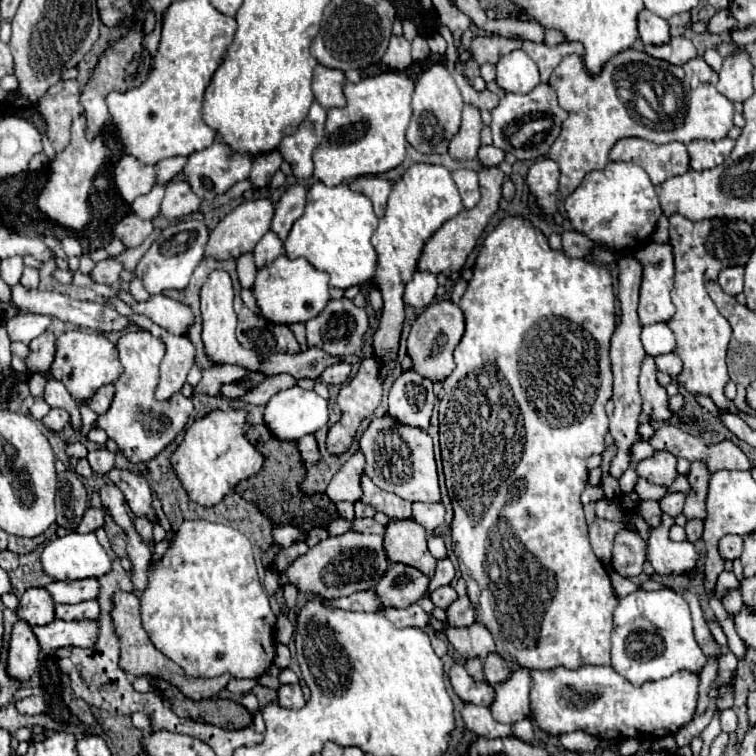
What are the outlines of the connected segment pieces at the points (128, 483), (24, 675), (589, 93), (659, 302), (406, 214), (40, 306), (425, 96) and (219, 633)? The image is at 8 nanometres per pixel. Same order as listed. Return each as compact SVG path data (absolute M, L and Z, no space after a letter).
M111 469L107 473L107 477L123 491L123 495L127 499L127 505L131 507L135 517L143 517L143 519L151 521L153 525L157 523L151 489L141 475L133 475L133 473L121 471L121 469Z
M17 621L11 631L9 651L7 651L7 675L21 683L27 683L35 669L39 667L39 643L31 631L31 625Z
M627 49L619 55L615 55L601 71L601 75L591 77L585 67L583 59L579 55L569 55L565 57L551 73L549 85L557 91L561 107L569 111L567 121L563 123L559 139L551 145L549 153L545 157L559 161L559 191L567 197L571 195L581 179L595 169L603 169L609 163L609 151L611 147L623 139L623 137L641 137L653 143L671 143L671 141L681 141L681 143L691 143L695 139L707 139L707 141L717 141L727 137L729 129L733 127L733 101L729 101L725 95L721 95L715 85L717 85L717 73L701 59L695 57L689 63L677 67L661 59L653 59L645 51L637 49Z
M649 243L635 253L643 265L641 293L639 293L639 319L643 325L669 321L673 317L671 289L673 289L673 247L669 243Z
M415 163L407 169L407 173L393 185L393 191L389 195L389 203L385 209L385 215L379 219L379 225L373 233L373 247L379 253L379 265L377 275L373 281L383 293L383 315L379 329L375 333L375 355L385 355L385 367L381 367L381 377L385 379L397 357L399 347L399 333L405 319L405 303L403 303L403 289L407 281L413 277L417 269L417 261L421 257L423 245L427 239L451 217L455 217L463 209L457 185L451 177L451 171L447 171L443 165L427 165L427 163Z
M21 283L11 287L11 303L15 307L19 307L21 313L43 313L43 315L53 315L61 321L79 325L79 327L89 327L89 329L97 329L97 331L121 331L123 327L129 325L129 319L119 315L111 305L107 303L89 303L89 301L79 301L79 299L71 299L67 295L55 293L55 291L41 291L41 289L29 289Z
M437 63L431 65L415 83L413 91L413 115L411 123L407 127L407 141L421 153L447 153L449 139L459 131L461 125L461 109L463 99L459 93L459 87L445 65Z
M185 521L179 527L179 531L175 533L175 539L173 539L171 547L167 549L167 553L163 555L163 559L153 563L153 567L149 571L149 587L141 595L141 619L143 619L143 627L149 633L153 645L163 655L167 655L171 661L175 661L191 677L217 677L217 675L223 675L229 671L235 679L257 679L259 675L265 673L265 669L269 665L273 665L273 659L275 659L275 637L273 635L275 635L277 617L273 615L273 611L269 607L269 595L265 593L265 589L259 583L249 539L229 525L219 525L219 523L211 523L211 521Z

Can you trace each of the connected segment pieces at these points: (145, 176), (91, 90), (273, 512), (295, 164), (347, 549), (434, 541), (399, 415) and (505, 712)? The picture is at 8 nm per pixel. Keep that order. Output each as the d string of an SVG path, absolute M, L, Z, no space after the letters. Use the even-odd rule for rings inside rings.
M123 155L115 163L115 183L121 197L127 203L133 203L135 197L149 193L151 187L157 183L157 167L143 165L133 155Z
M135 29L135 33L127 33L125 37L121 37L119 41L115 41L105 51L105 55L101 57L99 65L95 67L95 73L93 73L91 81L85 85L79 103L85 107L87 135L89 135L89 139L93 139L95 135L99 135L101 129L105 127L105 123L109 121L109 111L107 111L105 97L111 91L129 91L129 89L141 85L147 79L147 73L151 69L151 55L149 55L147 49L143 49L141 41L143 41L143 33L137 31L137 29Z
M251 425L251 427L247 427L245 437L259 449L259 453L261 453L263 459L265 459L265 463L263 463L263 467L261 467L261 471L259 471L257 475L253 475L251 479L247 479L245 483L239 483L239 485L235 487L235 491L237 491L245 501L253 503L253 505L255 505L265 517L269 517L275 525L293 525L293 527L297 527L299 531L305 531L303 535L307 535L307 531L311 531L311 529L315 529L315 527L327 527L333 519L339 517L335 503L333 503L327 495L307 497L307 495L299 489L299 483L301 483L303 477L305 477L305 463L303 463L299 451L297 451L297 445L295 445L293 441L279 441L277 437L273 437L273 435L269 433L269 429L267 429L265 425Z
M313 101L309 115L297 125L297 131L285 135L285 139L279 143L279 153L291 163L297 179L307 179L313 175L311 153L319 147L321 135L325 135L325 117L327 111Z
M347 531L337 537L327 537L297 557L285 571L279 573L279 585L295 585L303 593L313 593L321 599L347 597L357 591L367 591L377 585L377 579L387 571L387 555L383 551L381 535L363 535ZM363 569L363 573L361 573Z
M435 535L429 537L429 551L431 551L431 555L433 555L437 561L447 557L447 549L445 549L445 543L443 543L441 537L435 537Z
M411 369L411 371L405 371L393 383L389 391L387 415L399 421L401 425L427 429L433 403L435 403L433 383Z
M519 667L503 683L495 685L495 701L491 705L493 719L499 723L515 723L531 715L529 691L533 687L529 669Z

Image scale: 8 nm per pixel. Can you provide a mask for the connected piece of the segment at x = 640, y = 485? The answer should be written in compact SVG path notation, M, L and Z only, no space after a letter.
M639 479L639 481L637 481L635 491L639 493L639 497L641 497L641 499L655 499L655 501L659 501L659 499L667 493L667 489L665 489L665 487L651 485L651 483L647 483L645 479Z

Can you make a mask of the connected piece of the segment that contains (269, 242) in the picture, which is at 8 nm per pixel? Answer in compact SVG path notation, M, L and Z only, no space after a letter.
M273 231L265 233L263 239L257 243L257 247L253 249L253 257L255 257L255 267L261 269L269 263L273 263L273 259L277 259L283 253L283 243L281 239L277 239L277 235Z

